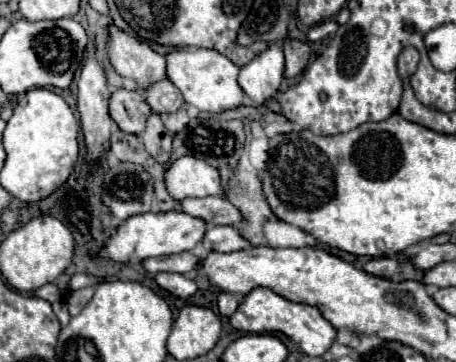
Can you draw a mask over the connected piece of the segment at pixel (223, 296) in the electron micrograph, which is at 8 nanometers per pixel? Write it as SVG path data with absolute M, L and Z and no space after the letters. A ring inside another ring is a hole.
M221 292L217 296L217 308L223 316L231 316L239 306L239 298L235 294L227 294L227 292Z

